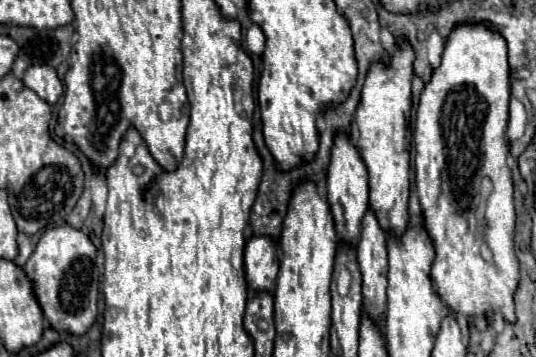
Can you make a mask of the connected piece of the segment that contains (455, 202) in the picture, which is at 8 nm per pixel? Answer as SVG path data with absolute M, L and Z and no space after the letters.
M481 20L479 24L463 24L463 28L451 30L445 40L441 62L425 84L417 108L415 178L425 226L435 242L437 254L431 266L431 278L447 308L455 314L463 314L467 320L493 308L501 310L509 322L515 322L513 292L519 280L519 264L513 250L515 208L511 170L507 166L509 146L503 140L509 118L509 88L507 42L491 28L491 22Z

